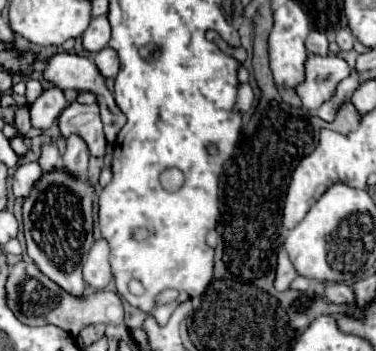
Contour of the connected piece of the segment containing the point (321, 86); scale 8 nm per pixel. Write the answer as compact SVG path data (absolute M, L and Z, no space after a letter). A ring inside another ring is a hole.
M336 54L308 56L304 68L306 76L294 90L308 110L320 108L334 94L336 84L350 74L350 66Z

